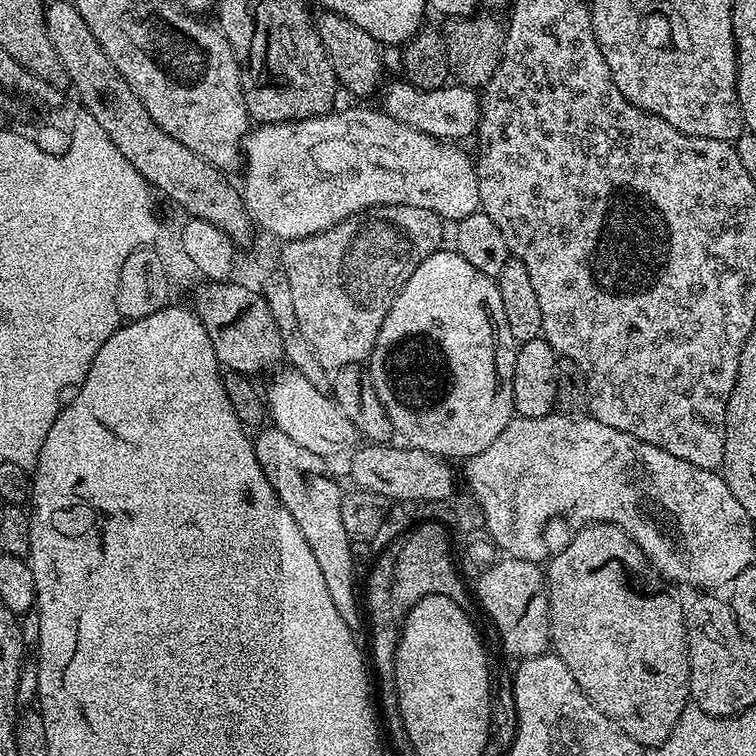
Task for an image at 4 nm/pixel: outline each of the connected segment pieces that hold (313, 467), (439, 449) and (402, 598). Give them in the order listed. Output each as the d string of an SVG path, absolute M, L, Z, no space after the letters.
M268 426L257 431L252 445L254 454L258 458L258 466L262 466L262 474L266 474L266 482L274 486L274 494L282 498L282 506L290 510L294 522L298 522L298 530L302 530L302 538L306 538L306 546L310 546L310 551L314 553L314 559L318 561L318 566L322 570L322 579L326 581L326 590L330 594L330 599L333 600L338 614L342 614L342 622L346 622L353 630L359 629L360 622L362 624L362 604L358 599L358 588L356 592L358 579L352 563L351 546L354 541L346 534L346 526L342 526L342 502L340 501L342 488L339 488L330 477L324 476L325 457L306 450L306 446L298 446L294 438L282 434L282 430L275 426Z
M438 250L430 254L430 258L423 260L394 298L382 322L382 330L378 330L376 345L372 347L372 354L366 361L366 371L372 379L378 398L382 398L382 406L386 406L386 414L390 414L393 433L397 437L401 436L405 445L426 450L435 456L443 456L449 462L466 462L471 456L482 454L482 450L486 450L490 442L494 442L494 438L498 438L514 418L514 366L518 345L514 334L510 334L510 325L506 323L506 313L502 310L502 294L498 294L495 279L474 270L474 266L470 266L470 262L466 262L466 258L462 258L454 250L444 251Z
M440 522L418 524L399 541L401 550L397 552L397 565L394 566L393 598L401 609L407 610L414 607L422 598L426 598L432 592L442 594L459 604L467 605L469 603L470 588L469 585L468 588L464 585L465 577L458 571L458 565L454 559L454 548L451 543L448 545L448 532L444 528L447 527Z

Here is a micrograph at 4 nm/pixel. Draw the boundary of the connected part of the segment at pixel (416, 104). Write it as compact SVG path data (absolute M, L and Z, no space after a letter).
M407 82L386 88L383 89L384 113L414 130L422 130L422 134L430 134L436 140L464 142L460 140L471 137L480 126L480 97L475 88L466 88L455 82L434 90L422 90Z

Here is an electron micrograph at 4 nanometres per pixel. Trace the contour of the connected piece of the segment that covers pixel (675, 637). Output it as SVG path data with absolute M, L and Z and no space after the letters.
M585 523L561 552L555 552L547 561L548 568L546 564L551 647L555 655L566 662L566 670L574 674L574 682L582 686L586 698L590 698L606 718L613 720L646 750L657 748L670 738L678 718L690 704L685 605L680 605L668 592L643 596L632 585L632 575L647 569L649 562L634 538L618 526Z

